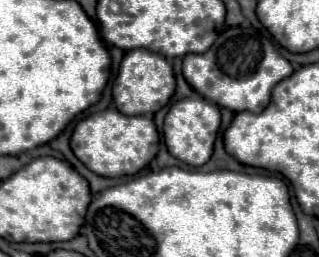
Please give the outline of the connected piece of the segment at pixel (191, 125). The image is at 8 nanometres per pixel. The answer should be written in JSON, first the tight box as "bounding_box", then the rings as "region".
{"bounding_box":[164,98,220,166],"region":[[[184,98],[170,108],[164,120],[164,140],[166,140],[168,152],[190,166],[202,166],[210,160],[214,152],[218,128],[220,128],[220,110],[214,104],[202,98],[200,100]]]}

